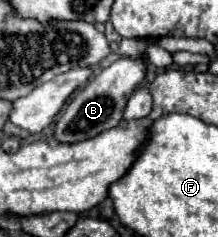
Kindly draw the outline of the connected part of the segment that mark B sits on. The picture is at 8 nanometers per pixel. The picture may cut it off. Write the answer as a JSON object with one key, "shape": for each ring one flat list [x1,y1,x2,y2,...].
{"shape":[[122,57,122,59,114,61,110,67,102,69,94,79,88,81,88,85,84,89,80,89,72,97,66,111,56,121,56,129,54,129,56,141,58,143,78,143,78,141,92,139,92,137,100,135,102,131,116,127,122,119,128,97,142,83,144,75,146,75,146,61,144,59]]}

